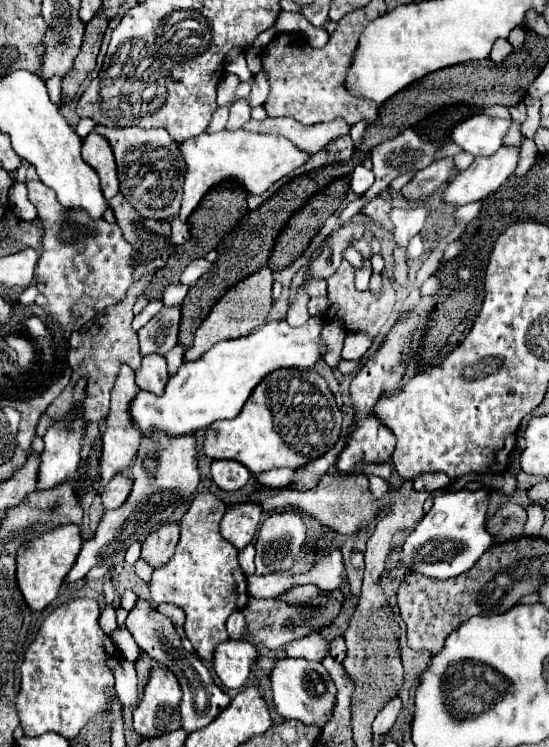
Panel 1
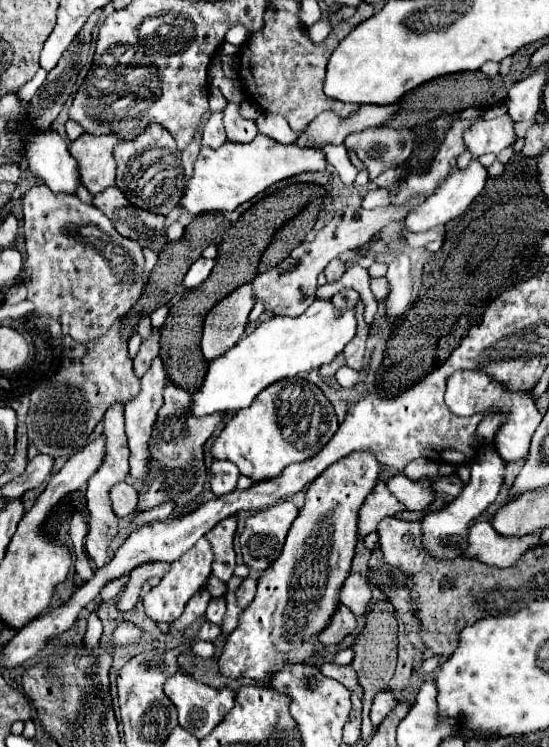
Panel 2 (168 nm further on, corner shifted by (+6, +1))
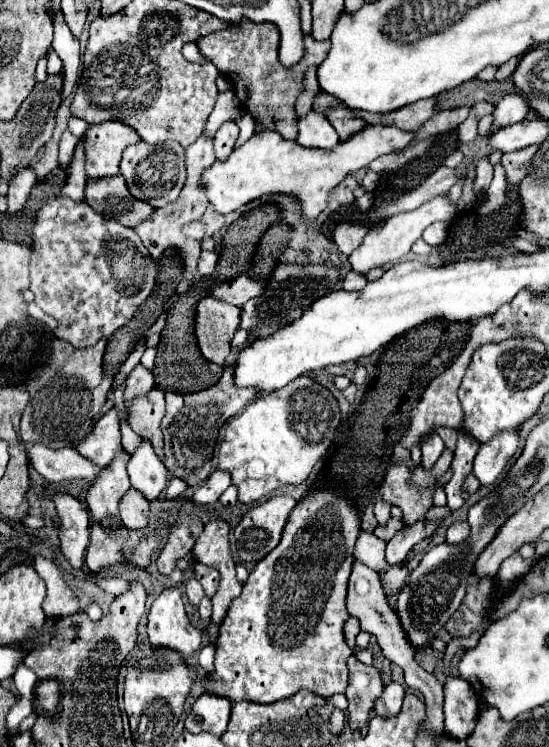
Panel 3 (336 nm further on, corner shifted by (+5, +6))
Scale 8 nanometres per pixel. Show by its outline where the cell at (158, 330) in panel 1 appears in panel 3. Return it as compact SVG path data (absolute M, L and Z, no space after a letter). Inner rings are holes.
M138 364L132 374L126 380L126 388L124 388L124 404L126 404L126 418L130 414L130 404L138 398L148 394L148 390L152 390L154 386L154 376L150 370L146 370L142 364Z

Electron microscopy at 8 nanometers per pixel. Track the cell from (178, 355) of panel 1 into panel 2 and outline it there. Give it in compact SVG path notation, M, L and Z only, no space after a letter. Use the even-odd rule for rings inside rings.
M167 381L165 403L157 413L153 433L149 439L149 453L151 453L149 471L139 489L139 505L135 513L153 509L165 501L173 501L175 505L187 505L203 491L207 479L207 469L203 463L203 445L211 437L211 433L215 431L223 415L207 415L199 419L191 415L183 415L183 411L175 407L175 403L183 403L183 401L187 403L187 393L181 387Z

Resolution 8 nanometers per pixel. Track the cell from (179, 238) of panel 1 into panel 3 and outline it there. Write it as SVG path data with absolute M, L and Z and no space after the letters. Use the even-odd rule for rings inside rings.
M190 222L184 226L184 234L188 238L194 238L194 240L202 240L204 232L206 232L206 226L202 222Z

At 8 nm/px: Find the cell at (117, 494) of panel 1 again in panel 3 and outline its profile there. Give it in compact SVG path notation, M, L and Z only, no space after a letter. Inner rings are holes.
M128 490L120 502L120 518L128 530L142 530L150 524L150 504L138 490Z

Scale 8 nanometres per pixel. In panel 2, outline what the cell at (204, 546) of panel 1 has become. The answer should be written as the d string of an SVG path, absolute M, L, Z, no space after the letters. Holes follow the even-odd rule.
M203 537L203 539L199 539L199 543L195 543L195 547L191 547L191 551L187 551L177 561L173 561L169 573L159 581L157 587L153 587L143 597L143 605L145 605L147 617L151 617L157 623L171 623L173 619L177 619L183 613L187 601L195 593L203 591L203 587L205 587L205 583L207 583L207 579L211 575L211 563L213 563L213 547Z

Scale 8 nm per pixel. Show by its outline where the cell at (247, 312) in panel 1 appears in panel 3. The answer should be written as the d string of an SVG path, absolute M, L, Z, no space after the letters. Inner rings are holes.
M202 298L196 306L196 340L202 356L214 364L224 364L230 356L230 340L238 330L240 308L216 298Z

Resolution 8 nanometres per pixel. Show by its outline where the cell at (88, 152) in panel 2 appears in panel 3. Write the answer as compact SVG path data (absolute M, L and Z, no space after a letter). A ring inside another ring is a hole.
M102 122L96 126L88 126L86 136L88 178L116 176L124 148L142 140L134 128L122 122Z

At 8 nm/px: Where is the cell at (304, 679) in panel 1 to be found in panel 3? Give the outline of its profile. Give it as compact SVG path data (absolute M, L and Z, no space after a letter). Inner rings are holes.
M334 694L334 696L330 696L330 698L328 698L328 704L326 704L324 708L320 708L320 714L328 716L334 708L340 708L342 712L346 712L346 708L348 708L348 700L346 700L344 694Z

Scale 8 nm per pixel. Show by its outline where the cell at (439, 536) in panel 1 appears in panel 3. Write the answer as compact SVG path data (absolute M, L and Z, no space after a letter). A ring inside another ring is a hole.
M518 430L498 432L492 440L480 446L474 458L474 476L482 486L492 484L506 468L518 448Z

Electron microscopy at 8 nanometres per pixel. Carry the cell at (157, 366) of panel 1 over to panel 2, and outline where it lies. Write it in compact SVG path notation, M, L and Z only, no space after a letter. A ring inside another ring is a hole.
M155 357L151 367L149 367L149 371L141 377L139 395L125 403L125 431L127 431L127 437L129 437L129 449L131 449L129 463L131 463L131 475L137 477L137 479L143 479L147 475L147 459L149 459L147 443L149 443L149 437L151 437L151 429L153 429L153 421L157 417L157 411L163 405L165 379L167 379L167 373L165 373L163 359Z

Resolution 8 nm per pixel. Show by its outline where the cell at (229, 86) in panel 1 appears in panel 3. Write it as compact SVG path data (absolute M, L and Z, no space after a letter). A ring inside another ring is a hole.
M226 90L218 96L218 102L204 126L202 134L214 136L214 132L220 128L220 124L224 124L226 120L236 120L236 114L240 110L240 104L236 102L236 94L232 90Z

